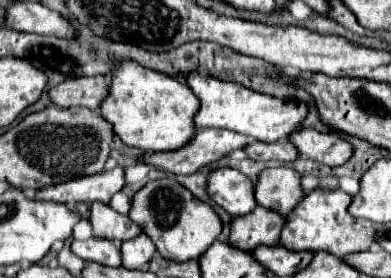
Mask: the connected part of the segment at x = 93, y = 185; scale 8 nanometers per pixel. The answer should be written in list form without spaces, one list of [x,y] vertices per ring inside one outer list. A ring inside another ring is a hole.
[[[116,166],[108,172],[100,172],[94,176],[82,176],[68,180],[64,184],[46,186],[38,190],[38,200],[52,200],[52,202],[104,202],[108,204],[110,198],[126,186],[124,168]]]

